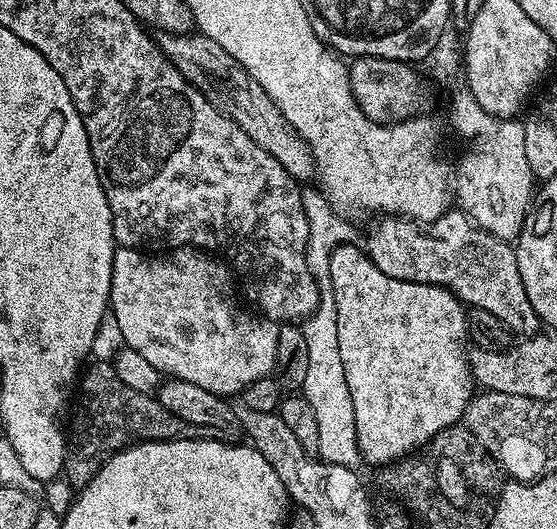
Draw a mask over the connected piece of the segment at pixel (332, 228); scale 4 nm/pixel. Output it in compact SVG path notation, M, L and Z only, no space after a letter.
M317 186L302 187L304 217L308 217L308 269L314 275L321 292L316 309L301 324L304 341L308 341L308 374L304 377L301 394L306 396L312 413L316 413L316 426L320 429L320 445L317 458L323 463L358 465L363 462L356 441L356 413L352 409L352 393L348 393L348 381L344 373L344 361L340 361L340 341L336 341L336 301L330 291L330 254L342 243L354 243L354 227L339 213L334 204Z

